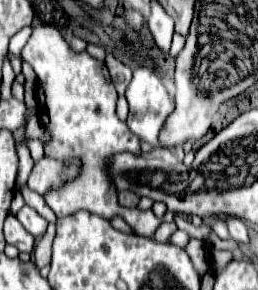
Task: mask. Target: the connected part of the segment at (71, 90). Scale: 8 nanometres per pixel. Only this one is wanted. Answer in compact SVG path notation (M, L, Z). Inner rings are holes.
M41 24L33 28L29 42L25 44L21 58L27 60L37 74L37 90L43 92L39 118L43 126L51 132L51 140L45 146L45 154L57 160L71 160L73 156L81 158L81 172L75 180L69 180L61 188L45 194L47 206L57 214L57 218L71 216L77 210L87 210L101 218L113 218L121 214L125 222L145 238L153 238L161 220L151 210L123 208L117 204L117 192L109 184L109 176L105 172L105 158L119 152L139 154L141 140L129 132L127 124L121 122L115 114L117 92L111 83L109 70L103 62L97 62L85 52L73 52L65 42L63 34L49 24Z

